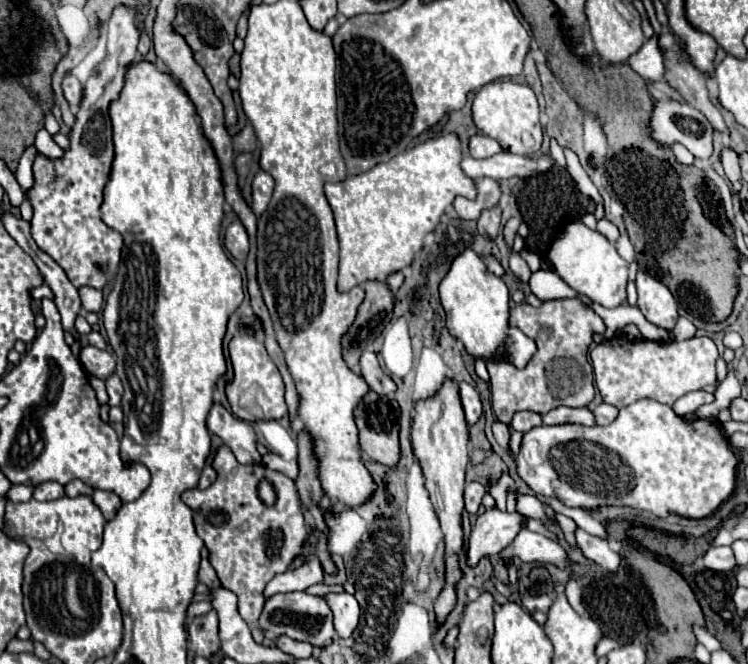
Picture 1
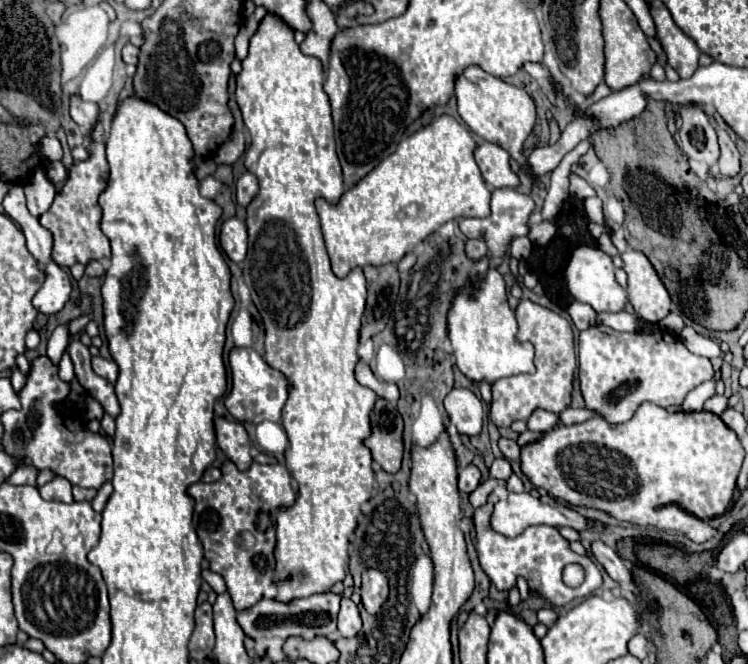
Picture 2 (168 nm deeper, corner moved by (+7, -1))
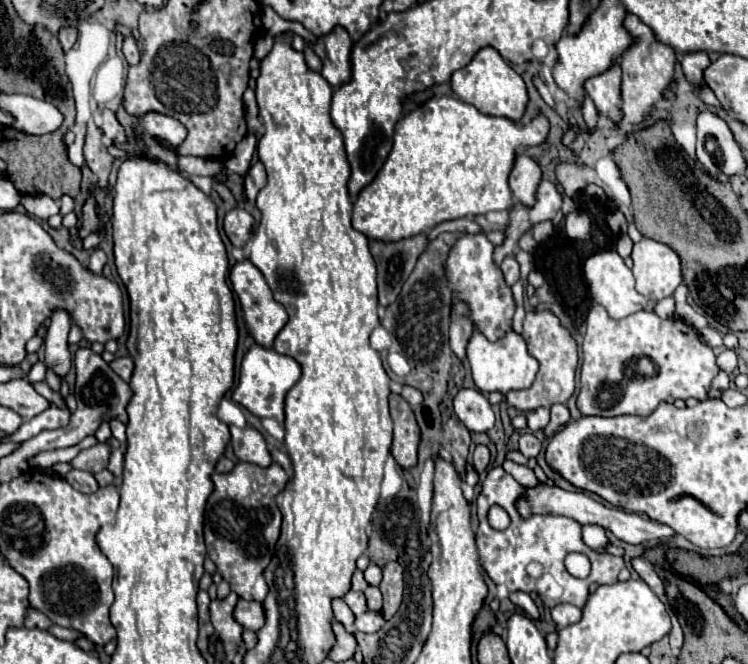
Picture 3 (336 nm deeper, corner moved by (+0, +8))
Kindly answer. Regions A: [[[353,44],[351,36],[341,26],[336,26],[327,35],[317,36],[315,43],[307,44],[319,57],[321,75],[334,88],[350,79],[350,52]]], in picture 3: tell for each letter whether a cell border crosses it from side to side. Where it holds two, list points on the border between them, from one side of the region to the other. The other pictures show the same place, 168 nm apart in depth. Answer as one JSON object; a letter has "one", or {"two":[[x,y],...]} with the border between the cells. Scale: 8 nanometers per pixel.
{"A":"one"}

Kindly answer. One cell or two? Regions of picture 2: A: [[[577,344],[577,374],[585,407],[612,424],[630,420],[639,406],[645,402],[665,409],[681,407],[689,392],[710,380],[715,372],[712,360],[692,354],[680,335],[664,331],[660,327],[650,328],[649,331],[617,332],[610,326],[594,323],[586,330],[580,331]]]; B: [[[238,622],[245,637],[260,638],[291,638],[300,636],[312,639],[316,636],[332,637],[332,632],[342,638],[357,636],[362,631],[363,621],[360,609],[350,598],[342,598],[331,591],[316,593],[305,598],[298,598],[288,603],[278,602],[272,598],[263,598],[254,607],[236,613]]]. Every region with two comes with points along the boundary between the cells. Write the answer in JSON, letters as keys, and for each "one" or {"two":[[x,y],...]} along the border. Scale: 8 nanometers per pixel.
{"A":"one","B":{"two":[[341,597],[336,617],[336,630],[338,633]]}}

